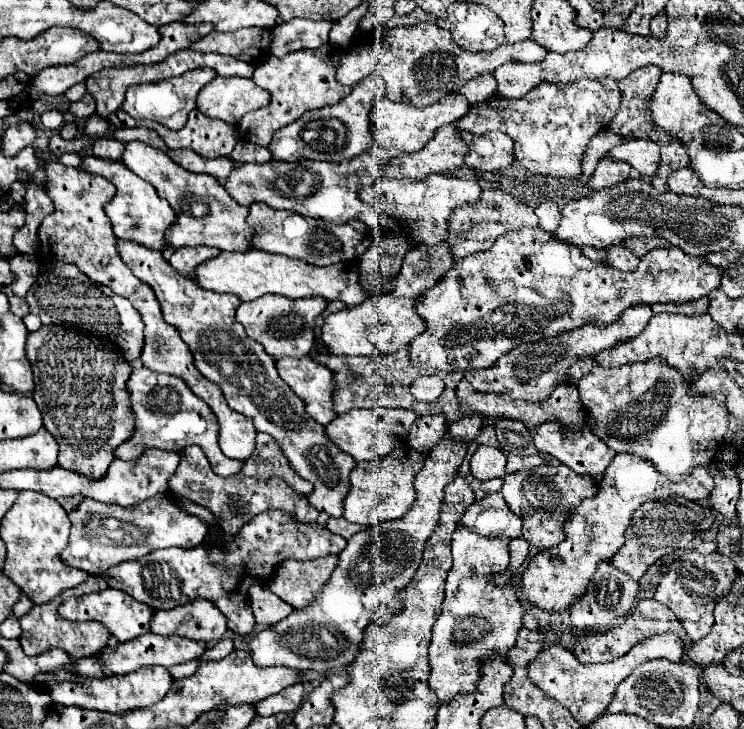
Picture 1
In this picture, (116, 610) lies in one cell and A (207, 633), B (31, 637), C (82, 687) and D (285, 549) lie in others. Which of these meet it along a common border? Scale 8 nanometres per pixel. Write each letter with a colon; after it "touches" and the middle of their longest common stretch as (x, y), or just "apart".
A: touches (150, 621)
B: touches (84, 621)
C: apart
D: touches (132, 597)

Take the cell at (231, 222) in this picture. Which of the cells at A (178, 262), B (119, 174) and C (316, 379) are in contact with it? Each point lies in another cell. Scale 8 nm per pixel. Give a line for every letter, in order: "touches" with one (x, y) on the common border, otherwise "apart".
A: touches (195, 246)
B: touches (159, 195)
C: apart

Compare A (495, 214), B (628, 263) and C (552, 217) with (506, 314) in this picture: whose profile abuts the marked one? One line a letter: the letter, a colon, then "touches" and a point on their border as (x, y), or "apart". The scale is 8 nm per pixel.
A: touches (495, 240)
B: touches (623, 270)
C: touches (544, 229)

